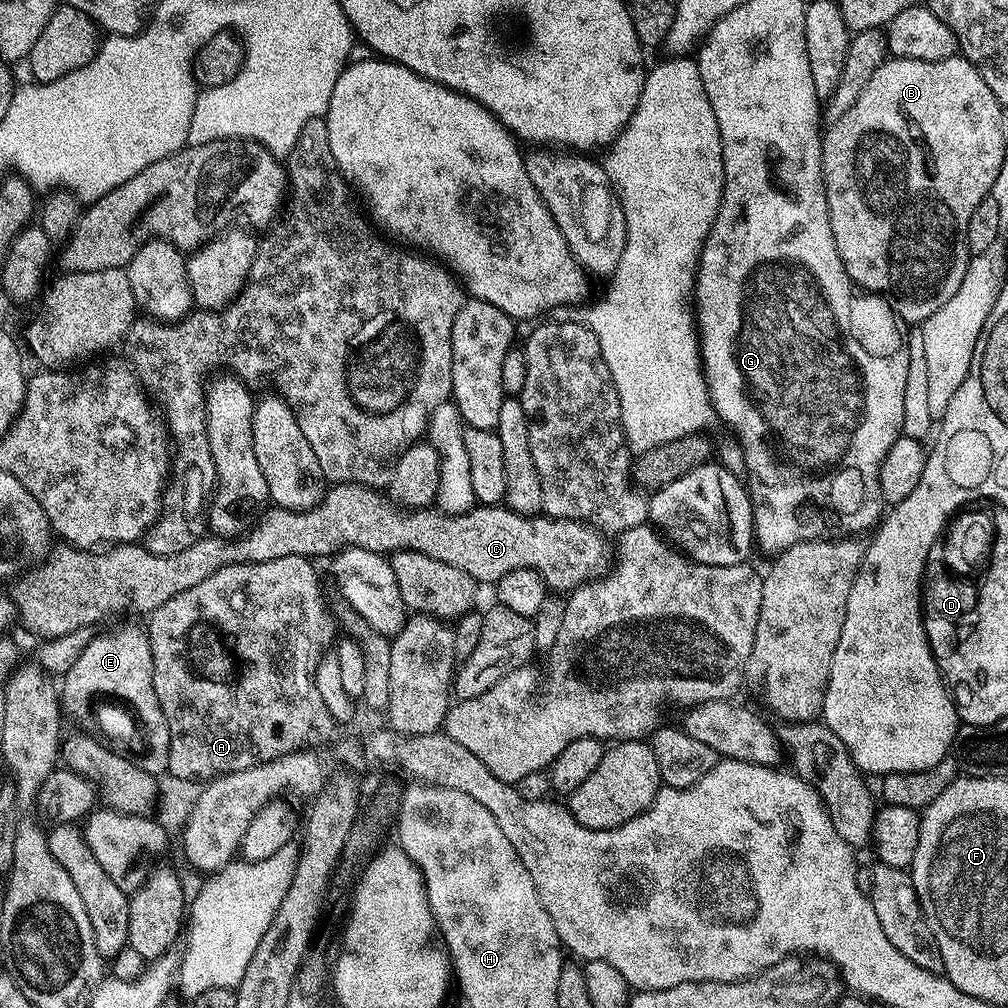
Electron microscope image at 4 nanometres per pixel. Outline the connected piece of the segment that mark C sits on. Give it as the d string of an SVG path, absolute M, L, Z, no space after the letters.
M332 484L325 491L324 496L312 508L303 508L300 512L295 512L290 508L269 507L269 512L249 530L245 536L236 536L231 540L228 536L204 536L201 535L193 544L186 546L186 550L181 550L179 554L170 554L163 556L162 554L150 554L150 550L135 544L120 544L113 547L111 550L81 550L71 546L60 546L51 553L47 564L39 571L40 577L32 581L28 586L28 593L18 600L18 614L24 624L39 638L51 638L54 636L65 636L74 630L91 629L91 624L100 624L107 616L116 616L119 612L144 612L143 614L151 614L154 610L158 610L158 606L162 606L162 602L170 602L170 598L174 598L178 594L182 594L182 590L190 590L190 586L198 586L198 582L206 582L206 578L210 578L210 574L214 574L218 570L222 570L226 566L234 566L235 564L253 564L254 562L270 562L274 558L290 558L291 556L307 556L309 558L317 558L316 556L331 557L333 554L340 551L342 548L361 548L362 550L370 550L371 552L379 552L381 554L391 554L394 552L417 552L418 554L426 554L426 558L438 558L438 562L446 562L446 566L454 566L454 570L462 570L466 574L470 574L470 578L479 582L481 585L495 585L496 581L503 578L506 574L510 574L512 570L522 570L529 568L534 570L544 580L545 585L553 593L565 594L571 593L581 585L586 585L589 582L597 581L610 572L610 565L614 560L614 548L608 545L609 537L601 532L599 528L593 528L591 524L584 524L580 520L559 520L553 516L523 516L512 511L507 506L473 506L468 512L442 512L435 507L427 508L405 508L401 506L391 495L385 494L383 491L367 488L365 484Z

